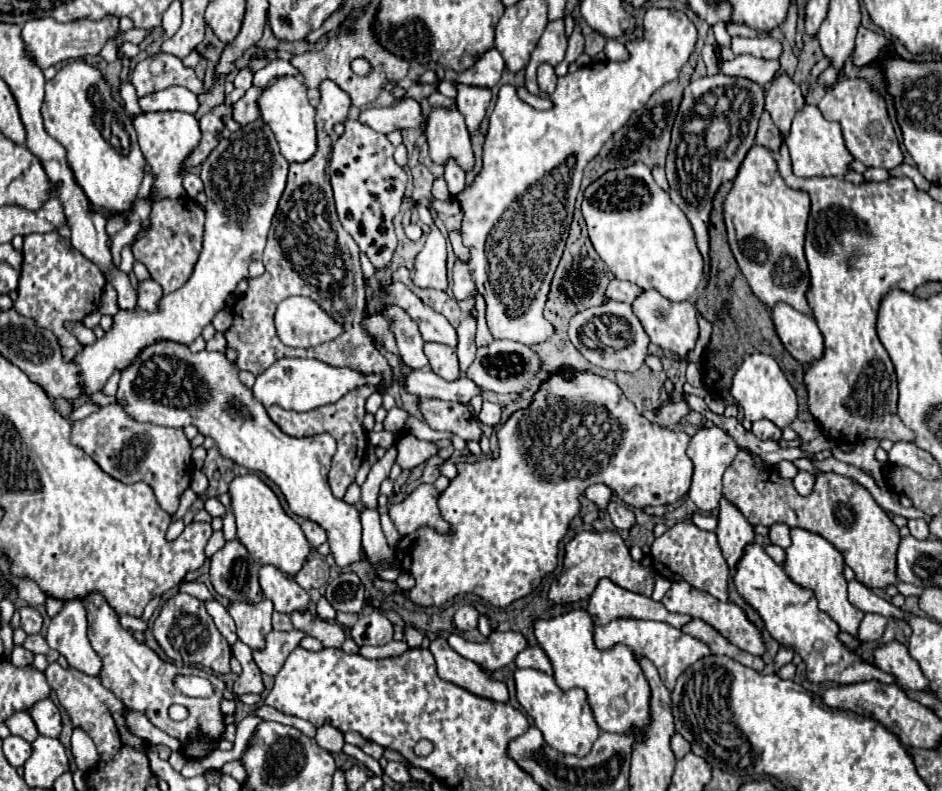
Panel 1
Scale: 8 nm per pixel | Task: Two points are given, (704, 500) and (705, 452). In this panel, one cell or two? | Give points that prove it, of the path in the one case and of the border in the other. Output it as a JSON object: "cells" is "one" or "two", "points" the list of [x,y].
{"cells":"one","points":[[699,476]]}

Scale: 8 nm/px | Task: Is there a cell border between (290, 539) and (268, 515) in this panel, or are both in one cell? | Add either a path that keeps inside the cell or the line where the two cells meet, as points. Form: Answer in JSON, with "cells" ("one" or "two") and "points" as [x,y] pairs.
{"cells":"one","points":[[289,524]]}

